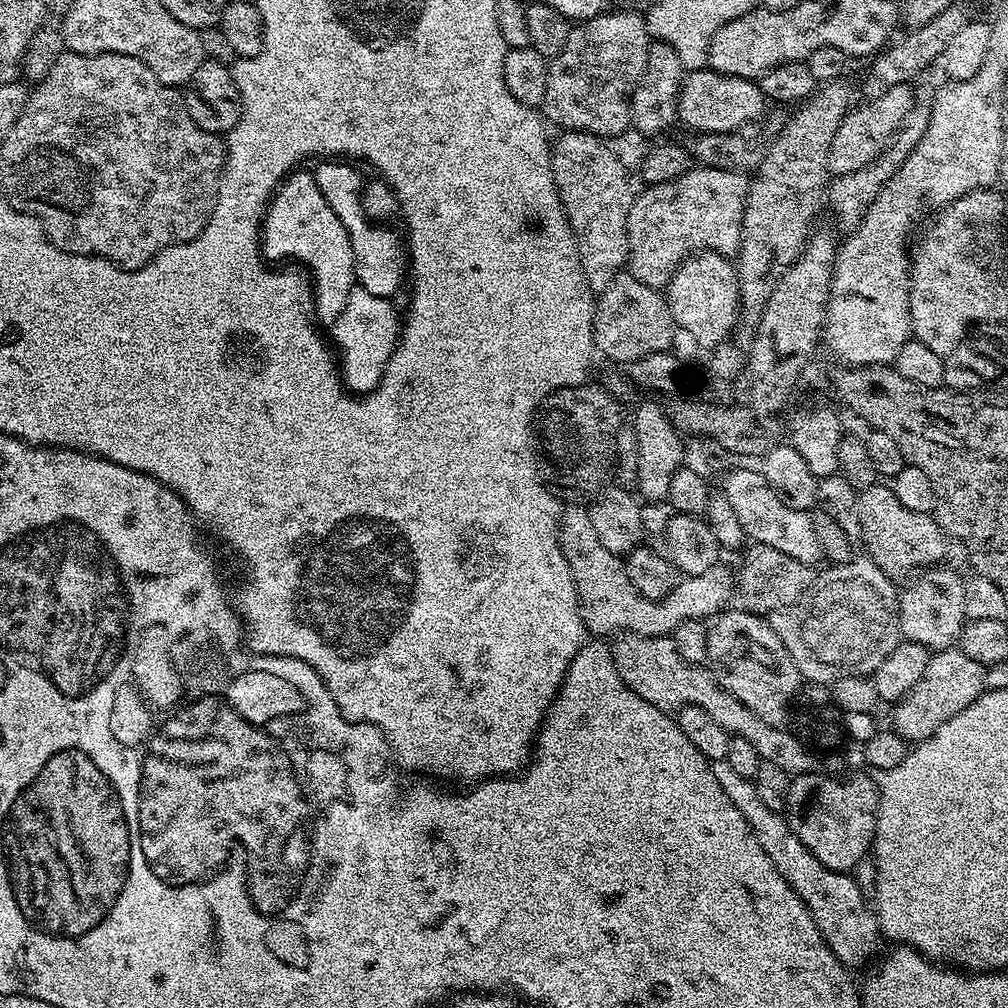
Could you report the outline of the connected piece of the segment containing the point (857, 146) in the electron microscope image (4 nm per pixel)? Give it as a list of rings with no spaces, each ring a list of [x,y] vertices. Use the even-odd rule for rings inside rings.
[[[899,84],[886,94],[871,97],[859,108],[853,107],[838,126],[838,134],[834,134],[834,142],[830,142],[830,158],[828,170],[832,176],[850,174],[854,170],[862,170],[870,162],[874,162],[884,153],[892,135],[900,129],[906,114],[910,114],[914,103],[913,89],[907,84]]]

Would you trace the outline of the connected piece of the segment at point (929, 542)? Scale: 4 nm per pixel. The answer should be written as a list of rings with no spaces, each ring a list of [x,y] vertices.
[[[878,482],[869,488],[861,488],[858,492],[858,522],[862,522],[862,548],[869,560],[882,570],[882,574],[889,576],[892,572],[900,572],[905,578],[929,567],[941,563],[945,559],[946,545],[944,535],[940,529],[940,523],[936,521],[935,515],[909,510],[902,506],[894,494],[891,486],[884,482]]]

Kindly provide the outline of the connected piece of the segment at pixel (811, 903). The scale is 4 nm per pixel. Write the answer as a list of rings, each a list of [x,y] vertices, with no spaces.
[[[728,759],[713,760],[711,766],[714,778],[718,778],[718,786],[722,786],[722,790],[726,790],[726,798],[730,798],[730,802],[734,802],[738,810],[742,810],[742,818],[746,818],[754,838],[758,838],[758,846],[766,850],[766,858],[774,862],[778,874],[785,876],[793,886],[799,885],[799,880],[808,883],[808,888],[812,892],[803,893],[804,905],[816,920],[821,936],[831,946],[836,957],[842,962],[848,962],[858,959],[863,952],[868,956],[874,955],[876,943],[882,940],[880,924],[876,921],[875,911],[868,910],[864,916],[866,895],[856,884],[855,879],[851,875],[832,872],[826,866],[822,866],[822,862],[818,862],[818,858],[814,858],[814,854],[810,854],[810,850],[802,846],[798,834],[794,834],[787,819],[781,813],[770,810],[766,802],[762,802],[755,783],[741,778],[731,768]]]

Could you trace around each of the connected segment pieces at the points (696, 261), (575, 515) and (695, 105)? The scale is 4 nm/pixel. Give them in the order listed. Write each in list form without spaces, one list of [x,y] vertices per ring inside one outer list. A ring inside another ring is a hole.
[[[707,250],[689,256],[668,284],[666,299],[677,329],[683,335],[685,332],[705,350],[717,348],[733,335],[740,315],[740,283],[733,261]]]
[[[572,504],[563,509],[560,513],[560,523],[558,525],[558,535],[560,537],[560,549],[570,566],[570,574],[576,583],[576,597],[580,599],[580,617],[585,629],[592,632],[593,637],[608,638],[613,634],[623,634],[633,632],[639,636],[667,636],[682,622],[687,620],[704,620],[717,615],[725,607],[728,599],[734,596],[734,576],[727,572],[724,566],[717,566],[706,570],[706,574],[701,576],[684,576],[666,598],[661,600],[647,600],[630,586],[630,578],[626,578],[626,570],[621,557],[614,555],[602,542],[598,542],[598,534],[594,534],[594,522],[590,522],[590,514],[585,505]]]
[[[697,68],[684,78],[678,98],[678,120],[692,128],[693,133],[739,132],[747,129],[764,112],[766,101],[759,83],[755,80],[727,76],[711,68]]]

